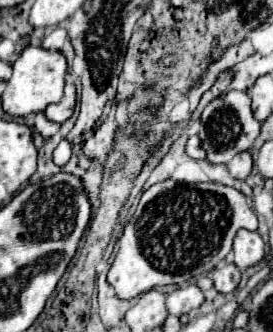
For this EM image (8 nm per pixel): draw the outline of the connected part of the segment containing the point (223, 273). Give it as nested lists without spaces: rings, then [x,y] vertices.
[[[223,264],[223,266],[215,268],[215,272],[213,272],[215,288],[217,288],[217,292],[223,292],[223,294],[235,292],[239,280],[241,280],[241,272],[235,264]]]

